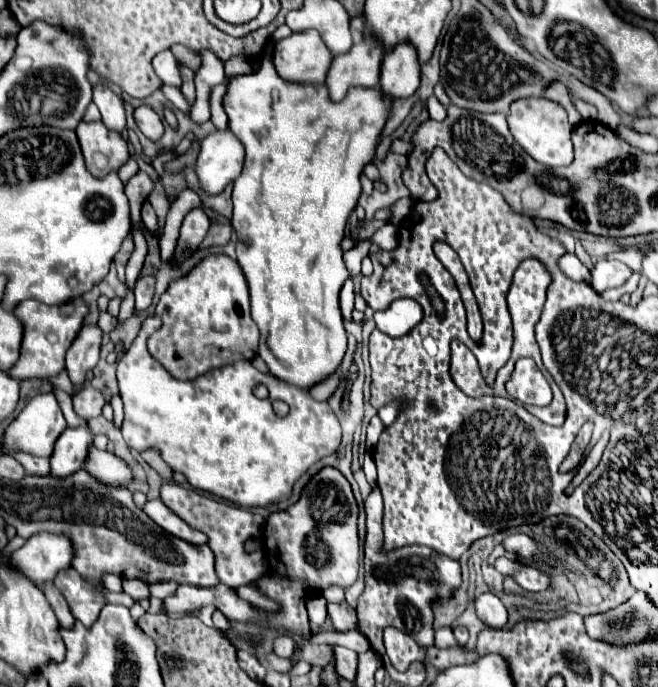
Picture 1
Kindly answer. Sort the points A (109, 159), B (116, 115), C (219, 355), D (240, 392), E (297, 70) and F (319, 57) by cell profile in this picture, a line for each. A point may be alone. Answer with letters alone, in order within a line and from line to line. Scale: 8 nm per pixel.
A
B
C
D
E F

